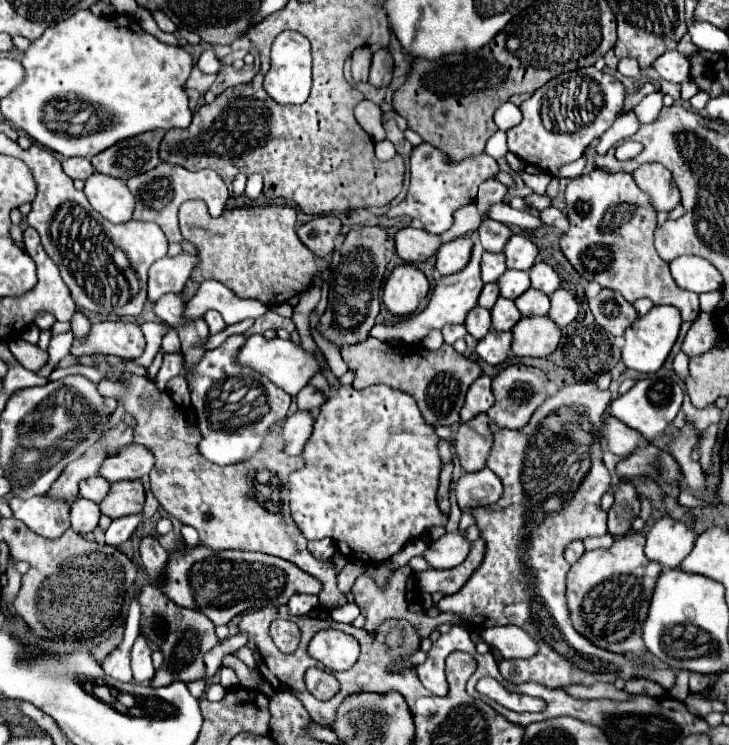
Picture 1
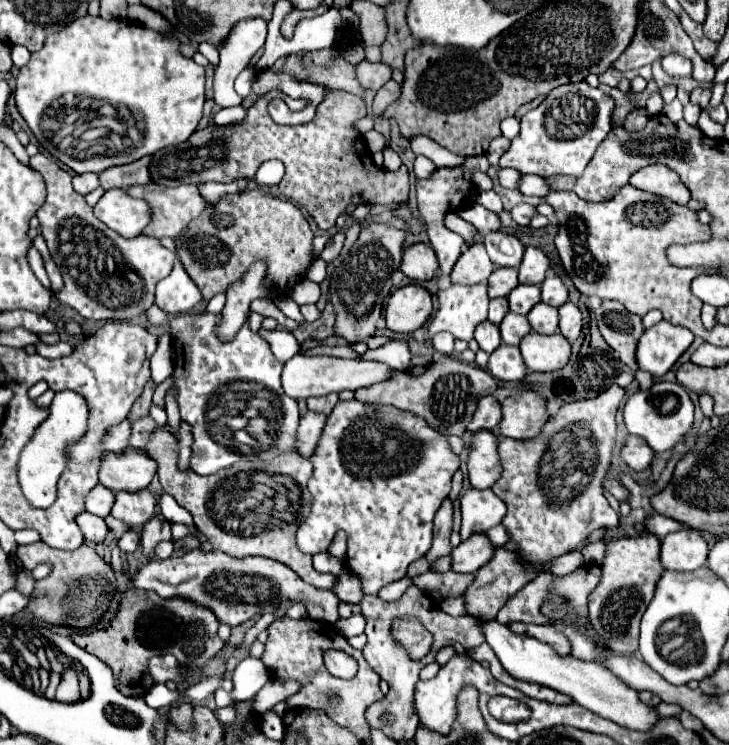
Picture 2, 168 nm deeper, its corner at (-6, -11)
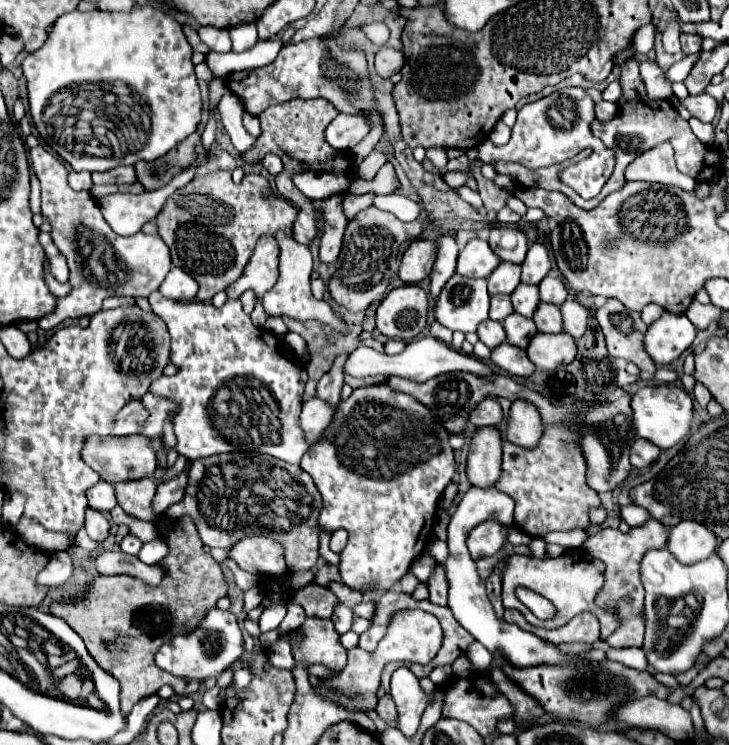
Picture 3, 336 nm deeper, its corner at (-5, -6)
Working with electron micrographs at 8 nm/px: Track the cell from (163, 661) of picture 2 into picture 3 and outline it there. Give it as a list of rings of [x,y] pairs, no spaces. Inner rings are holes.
[[[213,608],[195,630],[187,634],[177,634],[169,642],[165,642],[159,648],[155,662],[159,668],[175,676],[205,680],[205,678],[217,678],[219,674],[223,674],[233,662],[241,658],[241,650],[243,650],[243,636],[241,636],[235,614],[231,614],[229,610]]]

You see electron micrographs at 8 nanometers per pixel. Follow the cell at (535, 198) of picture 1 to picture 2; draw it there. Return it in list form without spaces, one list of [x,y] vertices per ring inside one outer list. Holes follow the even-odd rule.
[[[516,205],[510,213],[512,213],[512,219],[514,219],[518,225],[530,225],[532,217],[534,217],[538,211],[536,211],[536,207],[532,207],[532,205]]]

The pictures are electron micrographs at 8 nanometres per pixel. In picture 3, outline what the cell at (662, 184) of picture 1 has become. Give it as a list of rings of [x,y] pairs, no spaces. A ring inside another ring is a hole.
[[[663,142],[653,146],[651,150],[639,154],[625,170],[625,180],[645,180],[645,182],[659,182],[665,186],[679,186],[687,192],[695,190],[697,182],[691,176],[685,176],[677,170],[673,158],[673,146]]]

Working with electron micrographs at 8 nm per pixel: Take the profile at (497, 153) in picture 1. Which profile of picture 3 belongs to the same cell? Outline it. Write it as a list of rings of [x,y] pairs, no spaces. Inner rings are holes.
[[[501,120],[495,124],[495,128],[491,130],[489,134],[489,140],[495,144],[495,146],[503,146],[509,142],[509,136],[511,136],[511,128],[505,126]]]

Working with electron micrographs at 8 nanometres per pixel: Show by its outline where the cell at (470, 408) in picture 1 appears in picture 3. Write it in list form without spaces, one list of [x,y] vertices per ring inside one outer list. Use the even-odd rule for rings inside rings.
[[[485,398],[483,402],[479,402],[479,406],[475,406],[475,410],[471,410],[469,420],[481,428],[481,426],[497,426],[503,420],[503,410],[499,406],[499,402],[495,398]]]

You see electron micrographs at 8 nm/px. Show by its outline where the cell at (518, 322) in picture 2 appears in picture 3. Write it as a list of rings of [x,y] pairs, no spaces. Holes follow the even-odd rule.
[[[513,312],[511,316],[507,316],[503,320],[503,328],[507,332],[507,342],[513,346],[519,346],[519,348],[527,348],[529,340],[537,334],[535,322],[517,312]]]

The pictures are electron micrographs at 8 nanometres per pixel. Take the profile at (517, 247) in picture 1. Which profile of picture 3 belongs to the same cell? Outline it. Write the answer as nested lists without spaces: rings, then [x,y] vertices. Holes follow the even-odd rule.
[[[531,244],[529,252],[527,252],[527,258],[523,262],[521,282],[539,284],[547,276],[549,270],[551,270],[551,262],[549,262],[547,248],[543,244]]]

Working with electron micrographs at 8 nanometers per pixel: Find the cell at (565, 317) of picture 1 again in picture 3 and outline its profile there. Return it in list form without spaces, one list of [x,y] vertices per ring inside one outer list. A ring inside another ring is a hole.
[[[567,300],[561,304],[561,314],[563,314],[563,328],[569,332],[575,340],[579,340],[589,324],[589,312],[585,306],[581,306],[575,300]]]

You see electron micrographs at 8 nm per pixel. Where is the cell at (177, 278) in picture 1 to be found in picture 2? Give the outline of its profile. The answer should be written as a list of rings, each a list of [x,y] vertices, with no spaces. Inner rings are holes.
[[[180,261],[174,263],[174,269],[156,285],[156,305],[170,315],[188,313],[202,299],[200,289],[186,275]]]

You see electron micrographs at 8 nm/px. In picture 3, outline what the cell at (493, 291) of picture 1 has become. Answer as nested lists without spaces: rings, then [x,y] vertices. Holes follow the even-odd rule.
[[[497,294],[497,296],[491,298],[491,312],[489,312],[491,320],[503,322],[511,312],[513,312],[513,306],[511,306],[511,298],[509,296]]]

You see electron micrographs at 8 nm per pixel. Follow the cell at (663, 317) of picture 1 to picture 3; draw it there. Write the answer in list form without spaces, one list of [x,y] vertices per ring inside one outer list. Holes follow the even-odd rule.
[[[663,312],[645,334],[645,350],[655,364],[671,364],[695,340],[695,326],[685,314]]]

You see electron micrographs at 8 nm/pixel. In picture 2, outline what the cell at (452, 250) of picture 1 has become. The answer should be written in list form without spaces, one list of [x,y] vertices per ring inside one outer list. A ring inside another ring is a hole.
[[[474,243],[460,255],[456,265],[452,267],[450,279],[452,283],[460,283],[460,285],[476,285],[476,283],[484,283],[492,271],[494,265],[488,259],[486,247],[482,243]]]

